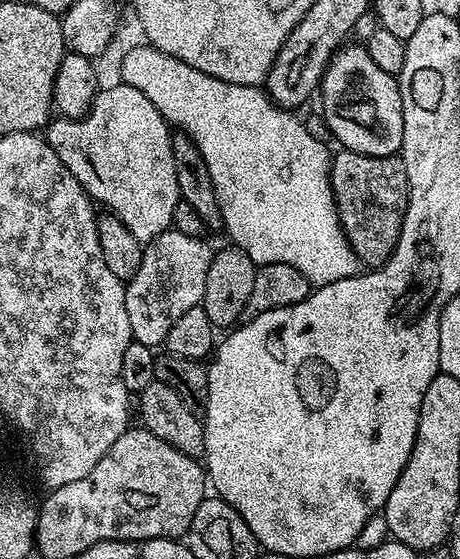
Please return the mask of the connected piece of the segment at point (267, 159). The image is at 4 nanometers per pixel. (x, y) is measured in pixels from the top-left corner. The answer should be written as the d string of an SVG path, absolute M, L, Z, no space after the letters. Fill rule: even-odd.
M141 46L132 48L123 57L121 82L140 89L140 93L160 109L171 128L186 134L195 143L215 186L224 231L230 234L229 242L248 253L255 265L283 263L300 269L314 287L332 285L332 281L344 281L359 274L358 258L342 232L338 210L334 207L330 188L332 151L304 124L298 123L297 114L284 113L281 107L275 107L265 90L208 77L208 73L200 73L200 69L192 69L192 65L160 49Z

